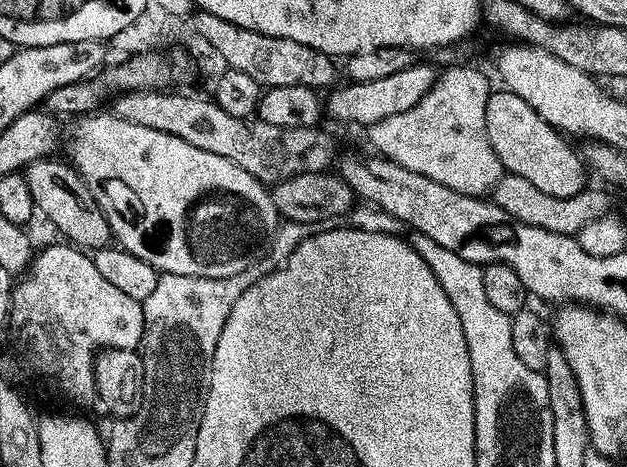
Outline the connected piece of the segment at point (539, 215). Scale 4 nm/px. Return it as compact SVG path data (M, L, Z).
M502 174L491 192L492 202L497 203L511 217L523 221L527 225L539 225L539 229L551 229L551 233L563 233L576 237L588 223L602 218L609 207L609 199L601 191L586 189L571 197L551 197L551 193L543 193L543 189L535 189L527 177Z

